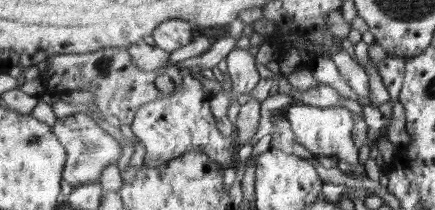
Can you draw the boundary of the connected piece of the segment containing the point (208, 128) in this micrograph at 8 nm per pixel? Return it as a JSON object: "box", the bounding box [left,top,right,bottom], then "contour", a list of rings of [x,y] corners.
{"box":[131,73,237,168],"contour":[[[185,73],[182,90],[173,91],[164,99],[140,106],[131,129],[146,148],[144,163],[148,167],[163,166],[164,163],[170,163],[196,149],[204,151],[204,155],[210,155],[212,161],[225,168],[236,166],[237,134],[222,135],[210,107],[210,98],[210,91],[204,87],[204,83]]]}

